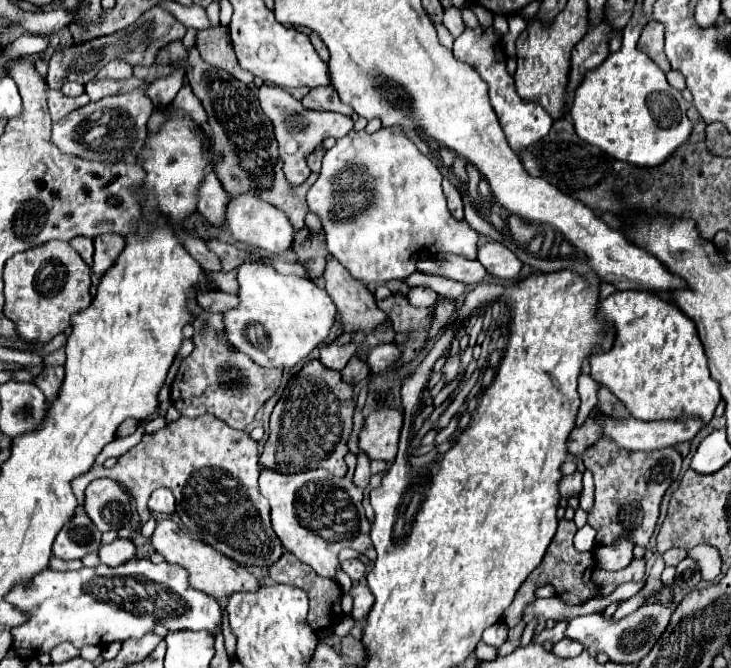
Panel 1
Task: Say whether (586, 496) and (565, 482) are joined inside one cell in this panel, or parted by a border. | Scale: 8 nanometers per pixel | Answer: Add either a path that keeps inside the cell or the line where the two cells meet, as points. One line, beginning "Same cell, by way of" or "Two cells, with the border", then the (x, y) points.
Two cells, with the border (578, 498), (578, 495), (580, 494), (582, 488), (583, 473)

